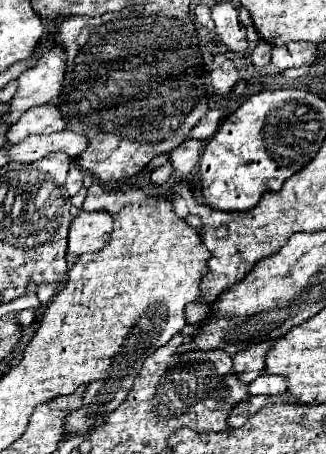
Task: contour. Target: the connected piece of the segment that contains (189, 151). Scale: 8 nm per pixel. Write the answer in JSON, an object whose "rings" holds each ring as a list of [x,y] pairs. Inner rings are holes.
{"rings":[[[185,140],[179,148],[171,152],[169,162],[173,164],[175,180],[185,180],[191,176],[191,170],[197,166],[199,156],[201,156],[201,140]]]}

